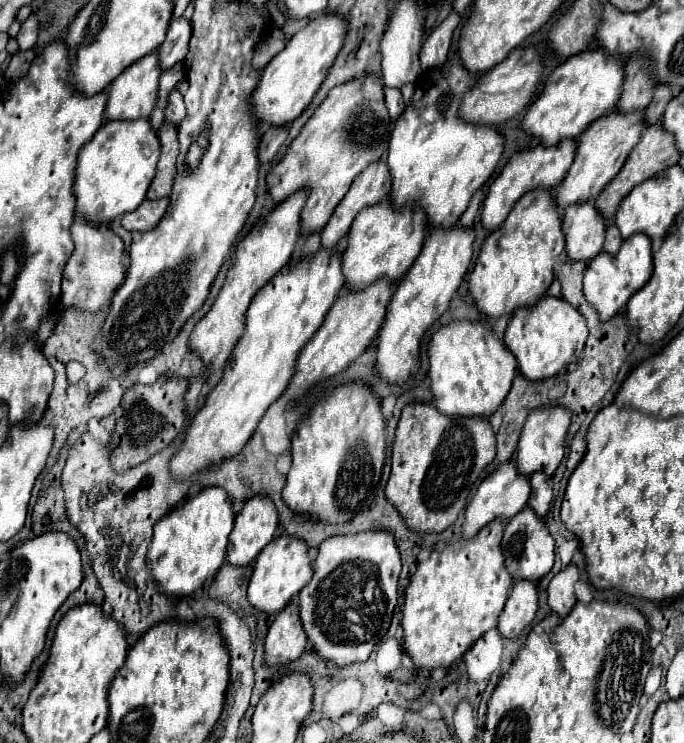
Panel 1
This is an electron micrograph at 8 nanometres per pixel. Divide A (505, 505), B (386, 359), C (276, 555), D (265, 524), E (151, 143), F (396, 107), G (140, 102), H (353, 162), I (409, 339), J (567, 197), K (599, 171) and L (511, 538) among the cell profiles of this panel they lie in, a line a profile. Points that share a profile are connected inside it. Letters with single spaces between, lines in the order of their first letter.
A
B I
C
D
E
F
G
H
J K
L

